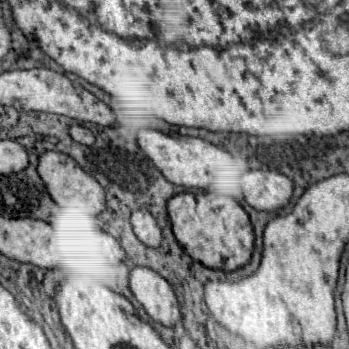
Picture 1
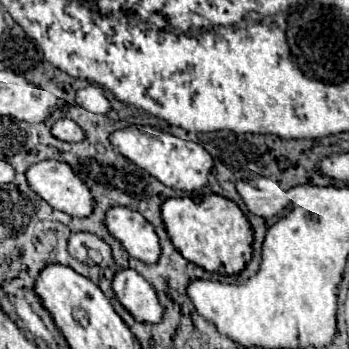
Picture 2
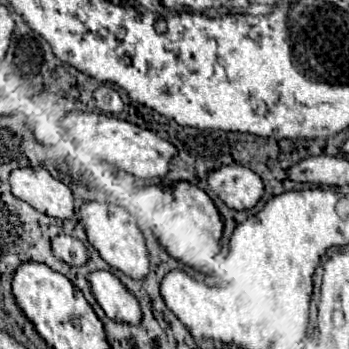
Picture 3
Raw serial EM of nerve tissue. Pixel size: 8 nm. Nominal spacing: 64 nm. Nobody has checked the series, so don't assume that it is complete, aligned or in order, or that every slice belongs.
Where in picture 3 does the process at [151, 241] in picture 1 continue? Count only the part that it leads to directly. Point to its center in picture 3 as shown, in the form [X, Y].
[114, 235]

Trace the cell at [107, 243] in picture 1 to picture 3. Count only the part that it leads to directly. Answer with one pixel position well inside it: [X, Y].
[69, 250]

